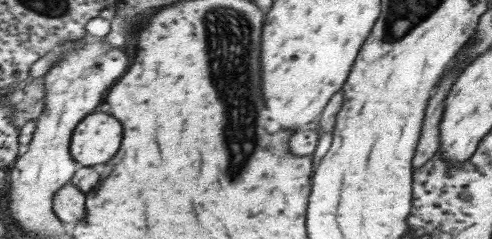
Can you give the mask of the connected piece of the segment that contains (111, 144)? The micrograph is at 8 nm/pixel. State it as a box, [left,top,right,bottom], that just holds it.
[71,114,122,166]

